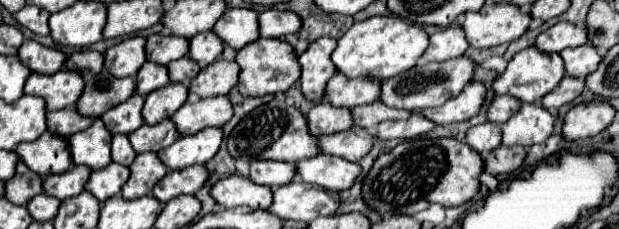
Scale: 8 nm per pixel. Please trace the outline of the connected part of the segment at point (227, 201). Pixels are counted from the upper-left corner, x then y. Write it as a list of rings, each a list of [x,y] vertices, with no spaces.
[[[231,175],[227,179],[217,181],[211,187],[211,195],[219,205],[227,209],[237,205],[247,205],[251,209],[269,209],[273,201],[271,189],[267,189],[265,185],[257,185],[239,175]]]

